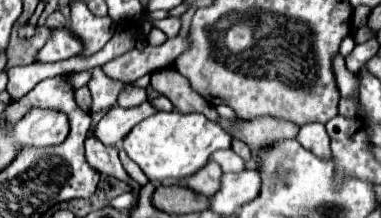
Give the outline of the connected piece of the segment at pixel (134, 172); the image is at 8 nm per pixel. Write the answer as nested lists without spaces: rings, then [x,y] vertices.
[[[120,150],[120,160],[122,160],[122,166],[124,166],[124,170],[128,172],[128,176],[132,180],[136,180],[140,186],[144,186],[148,182],[148,178],[144,176],[144,172],[140,172],[140,168],[136,164],[132,164],[132,160],[128,160],[128,154],[124,150]]]

